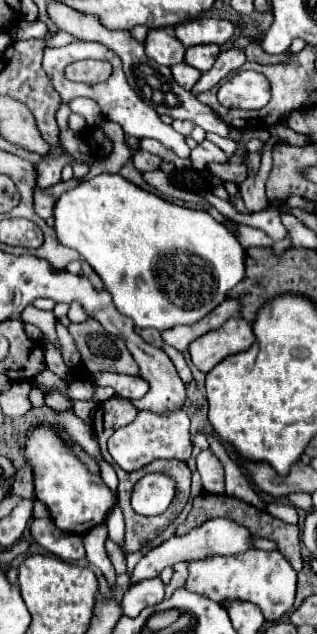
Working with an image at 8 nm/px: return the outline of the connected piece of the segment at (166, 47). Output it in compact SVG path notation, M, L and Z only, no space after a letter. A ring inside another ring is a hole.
M151 29L145 39L145 55L161 65L173 67L183 61L185 47L165 29Z

